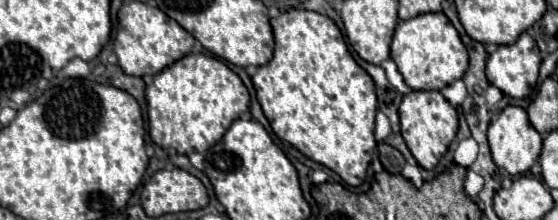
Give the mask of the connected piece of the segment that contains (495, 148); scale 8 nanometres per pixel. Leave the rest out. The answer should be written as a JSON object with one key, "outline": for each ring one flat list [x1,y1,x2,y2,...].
{"outline":[[506,106,496,120,490,122,488,126,488,144,492,158,498,168,504,168,508,174,524,174,530,170,530,166,538,160,540,150,542,150,542,136,532,130,532,124,528,122,526,110,520,106]]}

